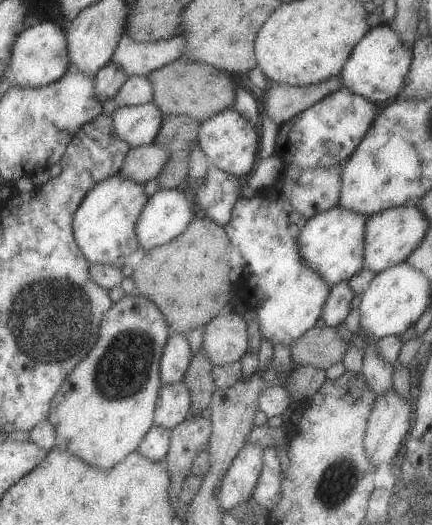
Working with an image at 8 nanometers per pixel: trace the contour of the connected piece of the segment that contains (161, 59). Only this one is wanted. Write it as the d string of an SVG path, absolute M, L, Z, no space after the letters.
M127 33L122 35L110 60L131 75L147 76L151 71L180 59L185 51L185 39L181 35L151 43L135 43Z

